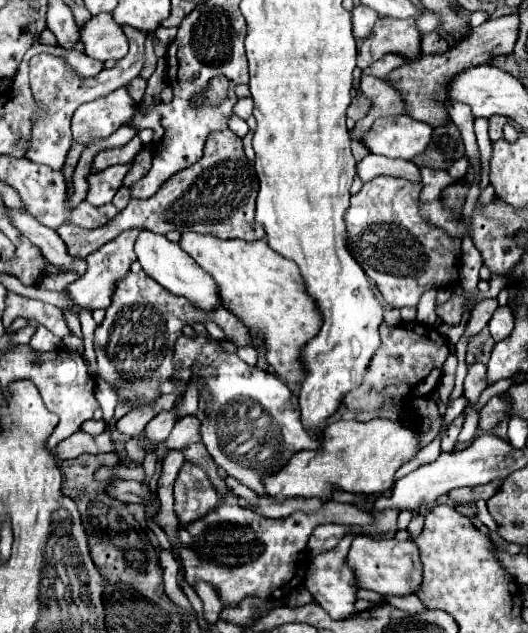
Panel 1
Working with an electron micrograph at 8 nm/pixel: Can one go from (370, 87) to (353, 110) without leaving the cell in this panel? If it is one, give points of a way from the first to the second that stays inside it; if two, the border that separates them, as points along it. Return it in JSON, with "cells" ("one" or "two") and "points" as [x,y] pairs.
{"cells":"two","points":[[356,121],[365,117],[368,109],[370,109],[370,102],[360,94]]}

